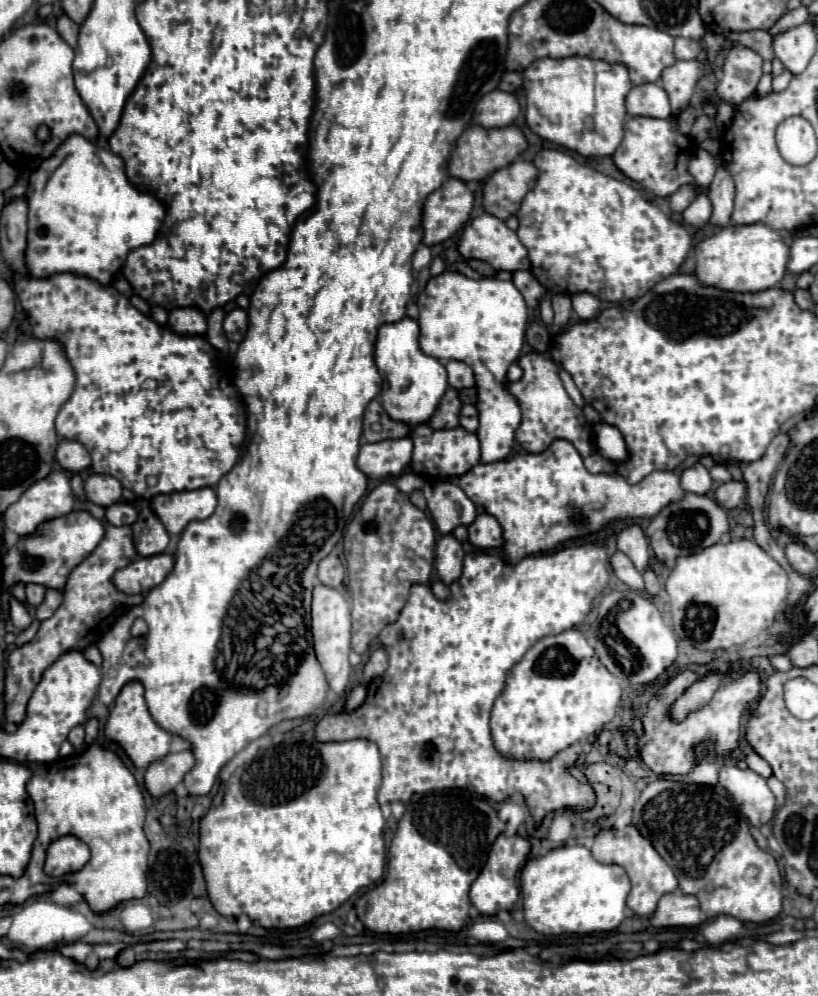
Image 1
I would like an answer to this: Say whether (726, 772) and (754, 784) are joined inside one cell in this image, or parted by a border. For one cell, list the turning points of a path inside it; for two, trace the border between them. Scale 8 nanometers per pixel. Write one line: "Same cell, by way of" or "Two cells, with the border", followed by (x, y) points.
Same cell, by way of (740, 782)

